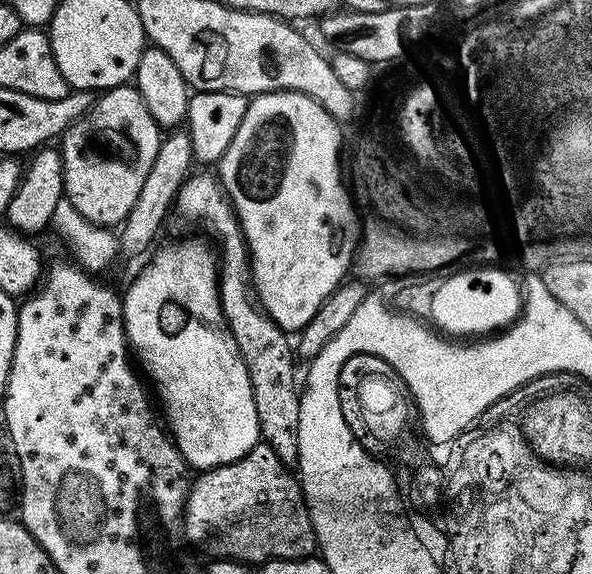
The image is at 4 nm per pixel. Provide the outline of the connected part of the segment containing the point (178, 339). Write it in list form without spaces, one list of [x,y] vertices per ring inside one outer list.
[[[183,238],[155,250],[150,255],[151,263],[132,280],[127,294],[122,295],[123,323],[130,349],[138,361],[139,358],[143,361],[142,373],[155,381],[154,393],[157,398],[159,393],[163,401],[167,413],[165,426],[175,440],[175,447],[188,467],[196,466],[199,472],[241,460],[261,442],[249,372],[219,303],[220,263],[216,251],[212,247],[211,250],[199,238]]]

